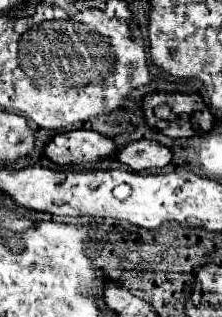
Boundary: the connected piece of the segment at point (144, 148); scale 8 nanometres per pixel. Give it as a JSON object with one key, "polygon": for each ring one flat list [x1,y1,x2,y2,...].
{"polygon":[[138,140,138,142,130,142,122,150,118,150,118,154,114,158,128,164,132,170,140,172,140,170,148,170,148,168,158,170,158,168,168,166,172,162,172,152,170,152,170,148,166,148,158,142]]}

